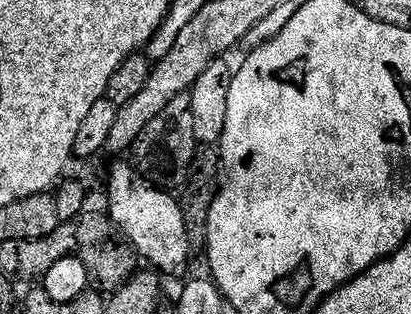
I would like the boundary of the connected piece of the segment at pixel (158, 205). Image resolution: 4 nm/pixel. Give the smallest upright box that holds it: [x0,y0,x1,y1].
[106,162,192,276]

